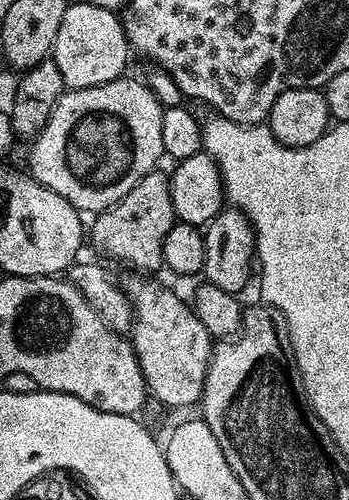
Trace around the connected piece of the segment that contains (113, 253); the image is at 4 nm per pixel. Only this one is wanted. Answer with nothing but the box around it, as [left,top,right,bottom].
[88,170,175,274]

